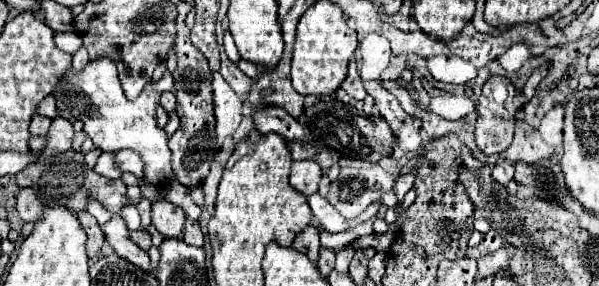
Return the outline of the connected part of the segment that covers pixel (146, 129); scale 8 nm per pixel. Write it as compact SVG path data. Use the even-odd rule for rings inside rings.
M97 58L89 62L83 72L69 70L63 82L57 86L53 96L57 98L59 110L69 110L75 118L83 120L85 134L101 152L117 152L123 148L135 150L145 162L145 180L161 186L175 178L171 168L171 152L167 146L169 134L157 126L155 110L159 106L159 96L163 92L175 90L171 72L165 72L157 82L145 86L145 90L131 102L125 98L119 76L115 74L115 64L109 58Z

